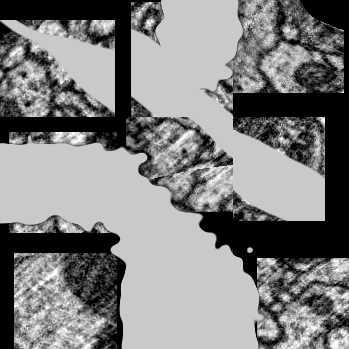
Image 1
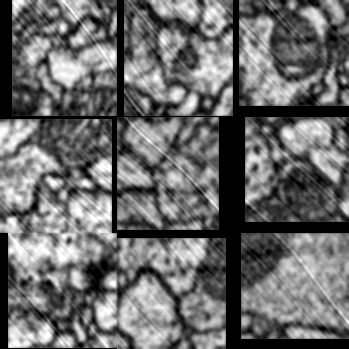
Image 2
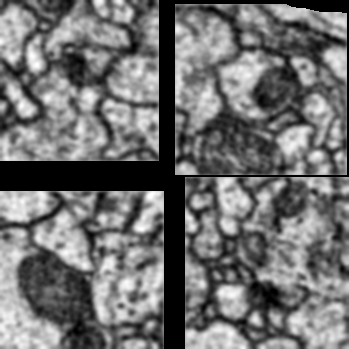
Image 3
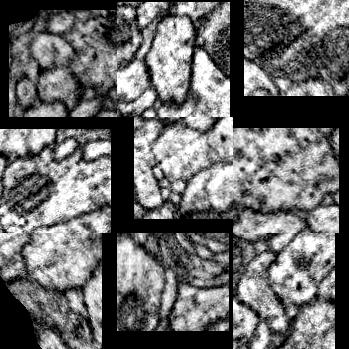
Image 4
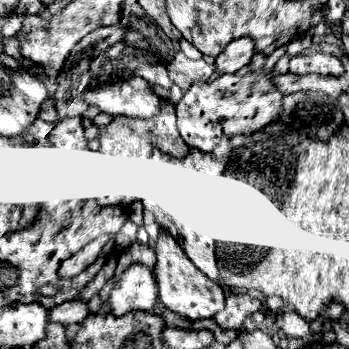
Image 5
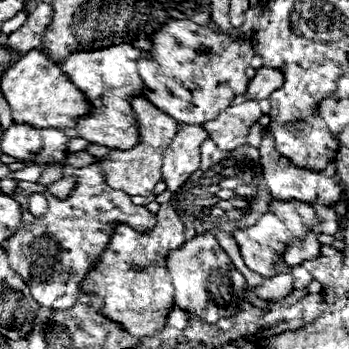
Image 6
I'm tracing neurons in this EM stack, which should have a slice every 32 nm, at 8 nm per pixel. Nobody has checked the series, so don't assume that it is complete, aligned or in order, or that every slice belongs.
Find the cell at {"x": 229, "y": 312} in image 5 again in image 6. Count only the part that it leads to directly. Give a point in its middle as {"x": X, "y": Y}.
{"x": 30, "y": 34}

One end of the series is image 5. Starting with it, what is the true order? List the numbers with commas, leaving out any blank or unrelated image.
5, 4, 6, 1, 2, 3

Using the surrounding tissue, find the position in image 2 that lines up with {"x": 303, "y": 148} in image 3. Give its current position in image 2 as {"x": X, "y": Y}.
{"x": 71, "y": 56}

